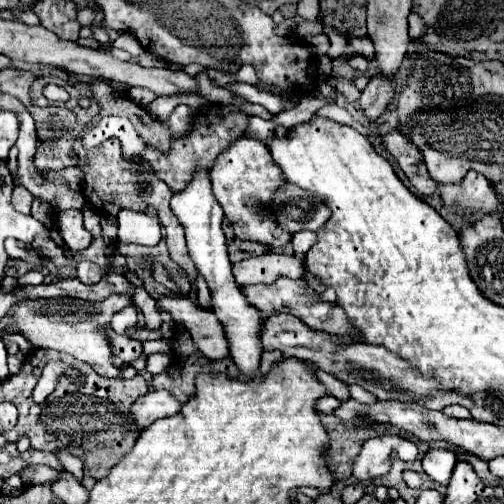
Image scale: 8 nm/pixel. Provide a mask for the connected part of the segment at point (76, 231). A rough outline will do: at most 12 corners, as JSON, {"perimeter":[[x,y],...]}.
{"perimeter":[[82,211],[58,213],[64,243],[80,253],[90,247],[92,235],[82,223]]}

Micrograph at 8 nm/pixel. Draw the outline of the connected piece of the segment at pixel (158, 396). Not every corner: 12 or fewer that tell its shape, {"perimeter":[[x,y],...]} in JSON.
{"perimeter":[[152,389],[130,407],[126,431],[172,417],[180,403],[168,391]]}

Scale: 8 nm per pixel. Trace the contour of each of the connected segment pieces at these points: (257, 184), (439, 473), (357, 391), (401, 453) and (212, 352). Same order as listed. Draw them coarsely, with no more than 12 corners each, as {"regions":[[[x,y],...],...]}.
{"regions":[[[234,141],[212,191],[238,239],[284,249],[292,235],[264,215],[284,183],[268,147]],[[430,449],[422,467],[448,485],[458,457],[452,449]],[[350,387],[352,399],[366,405],[376,403],[376,397],[362,387]],[[400,435],[368,439],[354,461],[362,483],[382,477],[396,459],[414,461],[416,443]],[[190,299],[158,301],[208,359],[228,357],[224,327]]]}

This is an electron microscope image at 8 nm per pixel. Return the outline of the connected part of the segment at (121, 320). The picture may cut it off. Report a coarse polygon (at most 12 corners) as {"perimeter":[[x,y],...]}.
{"perimeter":[[129,306],[114,313],[111,327],[124,335],[136,325],[138,311]]}

